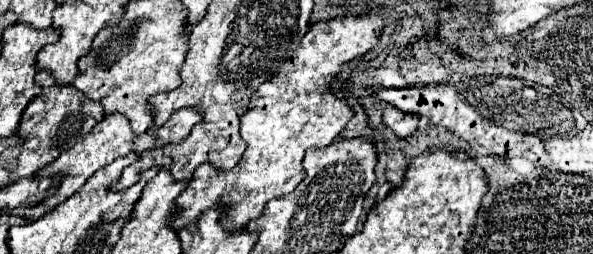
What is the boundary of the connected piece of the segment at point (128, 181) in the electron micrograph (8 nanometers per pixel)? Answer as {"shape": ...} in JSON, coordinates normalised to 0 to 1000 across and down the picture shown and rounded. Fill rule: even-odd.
{"shape":[[[224,646],[224,654],[214,654],[211,669],[207,669],[207,685],[204,685],[204,701],[191,724],[191,740],[184,740],[184,748],[191,748],[191,756],[201,756],[201,748],[214,748],[218,732],[224,732],[228,717],[231,717],[231,701],[234,701],[234,669],[231,669],[231,646]]]}

